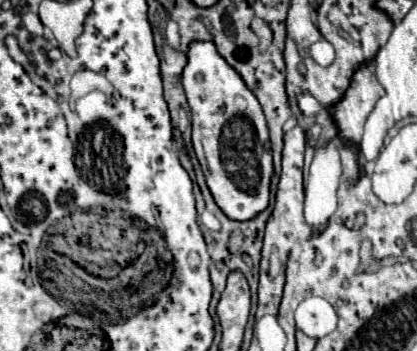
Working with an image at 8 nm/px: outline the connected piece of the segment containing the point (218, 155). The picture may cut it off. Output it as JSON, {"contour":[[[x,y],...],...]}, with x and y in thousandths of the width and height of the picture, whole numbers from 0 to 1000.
{"contour":[[[506,117],[453,123],[448,185],[439,197],[434,225],[463,328],[463,425],[482,464],[496,533],[516,578],[549,624],[568,624],[568,630],[607,624],[621,601],[631,601],[645,584],[645,516],[655,493],[645,368],[616,276],[583,236],[578,214],[525,157],[516,123]]]}

